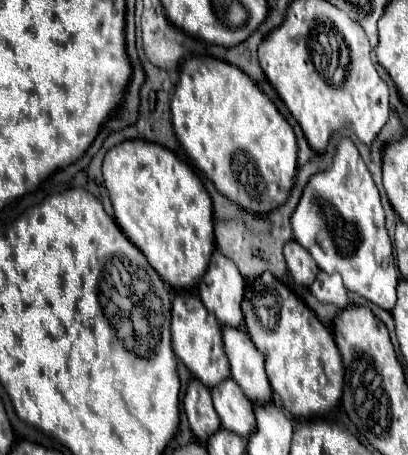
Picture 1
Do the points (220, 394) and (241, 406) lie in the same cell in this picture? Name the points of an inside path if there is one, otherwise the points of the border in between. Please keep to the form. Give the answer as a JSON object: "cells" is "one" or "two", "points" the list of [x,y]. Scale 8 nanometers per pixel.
{"cells":"one","points":[[232,399]]}

